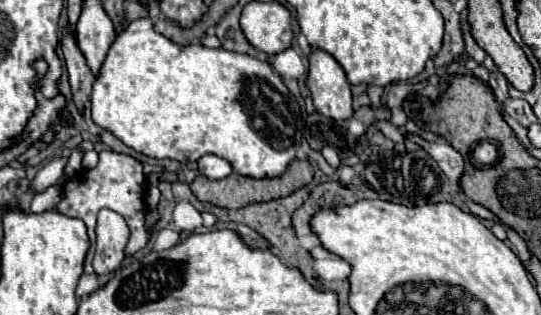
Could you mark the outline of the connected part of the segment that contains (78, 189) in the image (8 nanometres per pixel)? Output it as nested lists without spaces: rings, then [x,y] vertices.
[[[101,150],[99,152],[99,164],[95,168],[83,170],[79,174],[71,176],[63,184],[63,198],[53,210],[61,212],[65,216],[71,216],[71,218],[81,218],[87,226],[89,240],[91,240],[91,248],[85,256],[83,276],[81,276],[79,286],[77,286],[77,298],[85,298],[99,288],[99,280],[93,272],[91,260],[93,260],[93,248],[95,248],[95,220],[97,220],[97,212],[101,208],[109,208],[109,210],[121,214],[125,220],[128,220],[130,236],[125,247],[126,257],[134,255],[147,244],[151,232],[145,226],[145,184],[147,184],[147,180],[143,176],[141,162],[137,162],[135,158],[131,158],[127,154],[117,154],[111,150]]]

